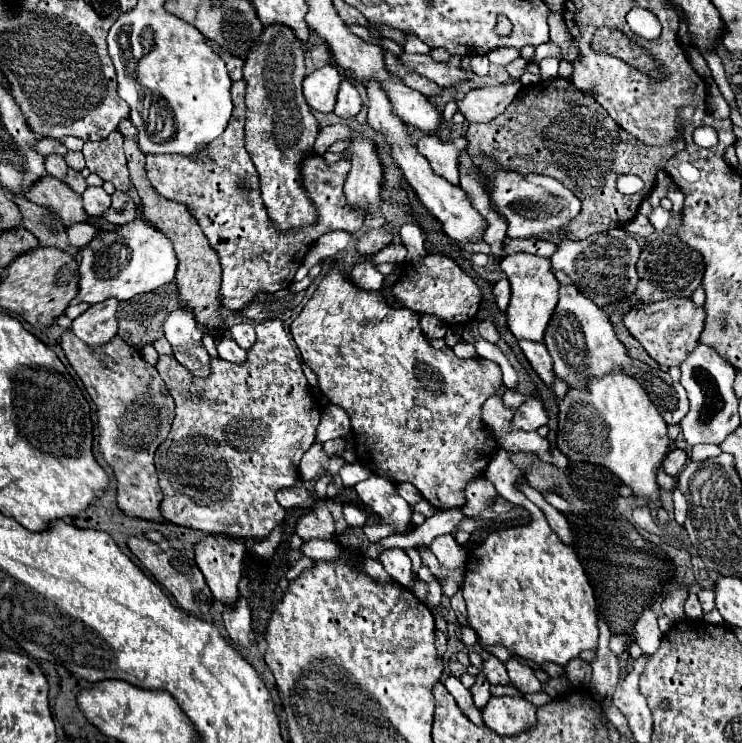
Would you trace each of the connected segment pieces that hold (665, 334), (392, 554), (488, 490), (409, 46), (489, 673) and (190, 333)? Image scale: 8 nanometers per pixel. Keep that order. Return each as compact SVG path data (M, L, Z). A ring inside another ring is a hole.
M670 298L650 304L640 304L622 316L628 332L642 344L642 348L660 364L660 366L680 366L682 360L696 348L700 332L704 328L706 312L702 306L696 306L690 298Z
M394 548L394 550L384 550L380 554L380 564L384 566L384 570L398 582L402 584L404 588L412 590L412 582L416 580L416 574L412 572L412 564L410 564L410 558L406 556L404 550L400 548Z
M486 478L472 480L466 486L466 504L462 508L464 516L468 516L468 518L478 516L490 504L490 500L494 500L496 496L498 496L498 492L492 486L492 482L488 482Z
M404 32L406 34L406 42L404 42L404 50L408 54L428 54L430 48L418 38L414 36L414 32Z
M490 656L490 658L484 662L484 666L482 666L482 674L484 674L484 678L486 678L490 684L510 686L506 668L504 668L504 664L502 664L496 656Z
M180 306L164 320L166 340L172 344L174 358L194 376L210 376L210 354L202 344L204 330L198 328L194 314Z

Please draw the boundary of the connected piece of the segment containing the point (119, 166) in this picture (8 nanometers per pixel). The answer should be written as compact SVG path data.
M116 130L102 142L86 142L84 144L84 158L86 168L98 174L102 180L108 180L120 192L130 190L130 178L126 168L126 156L122 150L122 134Z

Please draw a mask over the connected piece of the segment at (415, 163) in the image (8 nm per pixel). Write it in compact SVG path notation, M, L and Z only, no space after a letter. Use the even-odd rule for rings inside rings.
M376 80L366 82L366 92L368 92L368 126L374 128L376 132L384 134L386 144L390 148L392 158L396 160L396 164L402 168L406 180L410 182L410 186L414 188L414 192L418 194L420 202L442 222L444 232L456 240L456 242L482 242L484 240L484 232L488 228L486 218L472 206L468 194L462 190L462 186L458 184L450 184L448 180L444 180L442 176L434 174L434 170L430 168L428 160L416 150L416 144L410 140L410 130L408 126L394 114L392 104L386 96L386 92L382 90L382 86Z

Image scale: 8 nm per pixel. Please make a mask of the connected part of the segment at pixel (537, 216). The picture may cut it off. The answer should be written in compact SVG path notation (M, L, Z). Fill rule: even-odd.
M476 168L478 180L482 182L484 190L490 194L490 200L498 208L498 212L508 220L508 236L510 238L532 238L544 232L560 234L560 228L564 222L570 222L580 212L580 200L578 196L568 190L562 182L542 176L542 174L516 174L516 172L502 172L498 170L494 174L494 182L486 180L488 168Z

